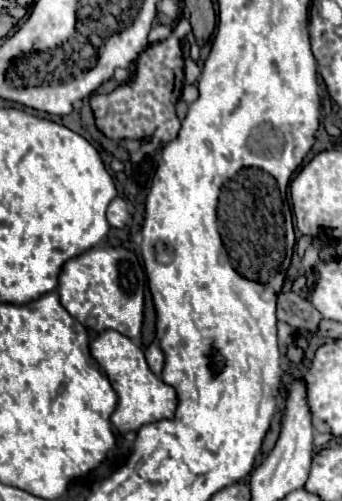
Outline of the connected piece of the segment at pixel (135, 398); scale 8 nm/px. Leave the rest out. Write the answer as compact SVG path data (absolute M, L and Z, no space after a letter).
M106 330L96 340L92 340L90 352L96 358L96 362L102 366L102 370L108 374L108 378L118 394L118 406L110 418L118 432L140 430L144 424L152 424L152 422L174 416L174 410L178 406L176 390L172 386L164 384L148 368L144 352L130 338L122 336L120 332Z

